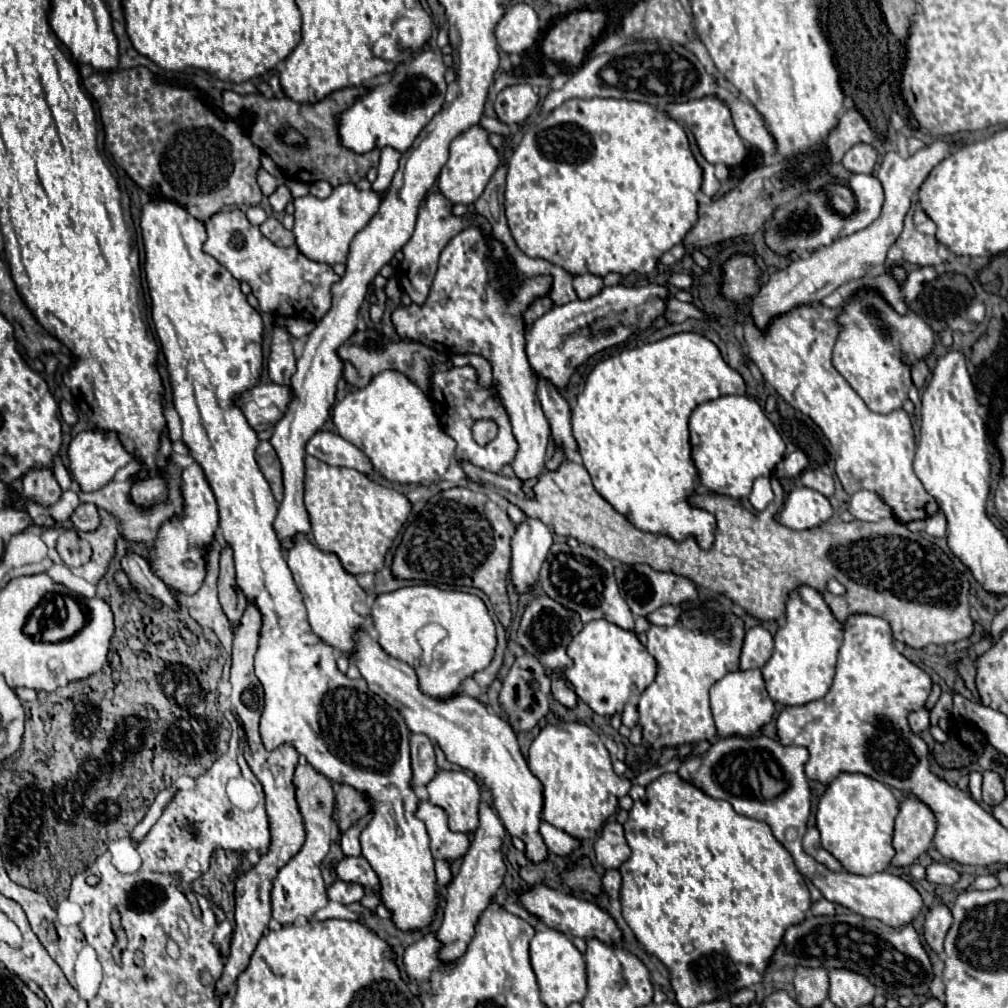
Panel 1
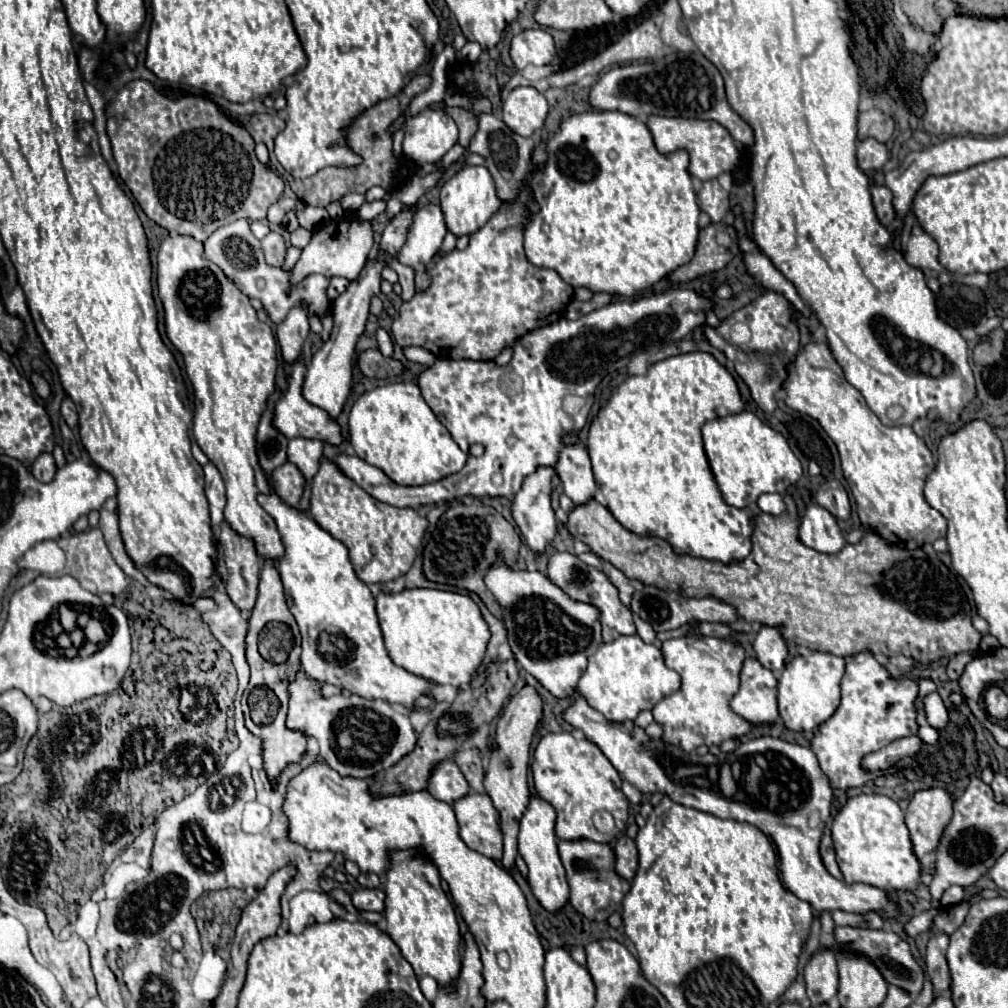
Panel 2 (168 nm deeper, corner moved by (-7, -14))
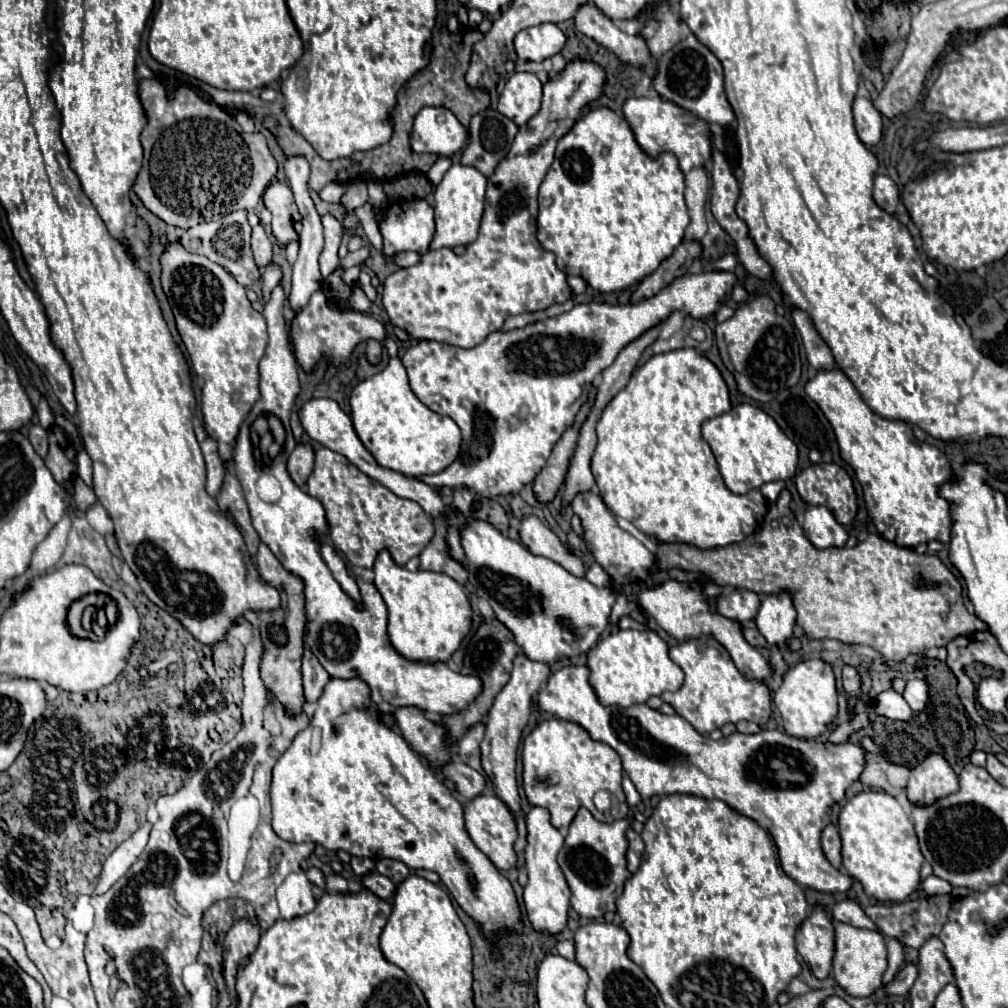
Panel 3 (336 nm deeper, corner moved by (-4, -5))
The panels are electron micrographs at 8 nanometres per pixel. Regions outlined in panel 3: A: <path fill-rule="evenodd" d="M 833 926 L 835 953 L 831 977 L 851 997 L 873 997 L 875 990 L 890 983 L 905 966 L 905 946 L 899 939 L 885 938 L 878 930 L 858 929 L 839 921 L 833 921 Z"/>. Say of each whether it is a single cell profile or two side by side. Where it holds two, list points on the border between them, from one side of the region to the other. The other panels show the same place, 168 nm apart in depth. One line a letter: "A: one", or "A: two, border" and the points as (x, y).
A: two, border (886, 938), (887, 966), (882, 973), (882, 981), (884, 983)

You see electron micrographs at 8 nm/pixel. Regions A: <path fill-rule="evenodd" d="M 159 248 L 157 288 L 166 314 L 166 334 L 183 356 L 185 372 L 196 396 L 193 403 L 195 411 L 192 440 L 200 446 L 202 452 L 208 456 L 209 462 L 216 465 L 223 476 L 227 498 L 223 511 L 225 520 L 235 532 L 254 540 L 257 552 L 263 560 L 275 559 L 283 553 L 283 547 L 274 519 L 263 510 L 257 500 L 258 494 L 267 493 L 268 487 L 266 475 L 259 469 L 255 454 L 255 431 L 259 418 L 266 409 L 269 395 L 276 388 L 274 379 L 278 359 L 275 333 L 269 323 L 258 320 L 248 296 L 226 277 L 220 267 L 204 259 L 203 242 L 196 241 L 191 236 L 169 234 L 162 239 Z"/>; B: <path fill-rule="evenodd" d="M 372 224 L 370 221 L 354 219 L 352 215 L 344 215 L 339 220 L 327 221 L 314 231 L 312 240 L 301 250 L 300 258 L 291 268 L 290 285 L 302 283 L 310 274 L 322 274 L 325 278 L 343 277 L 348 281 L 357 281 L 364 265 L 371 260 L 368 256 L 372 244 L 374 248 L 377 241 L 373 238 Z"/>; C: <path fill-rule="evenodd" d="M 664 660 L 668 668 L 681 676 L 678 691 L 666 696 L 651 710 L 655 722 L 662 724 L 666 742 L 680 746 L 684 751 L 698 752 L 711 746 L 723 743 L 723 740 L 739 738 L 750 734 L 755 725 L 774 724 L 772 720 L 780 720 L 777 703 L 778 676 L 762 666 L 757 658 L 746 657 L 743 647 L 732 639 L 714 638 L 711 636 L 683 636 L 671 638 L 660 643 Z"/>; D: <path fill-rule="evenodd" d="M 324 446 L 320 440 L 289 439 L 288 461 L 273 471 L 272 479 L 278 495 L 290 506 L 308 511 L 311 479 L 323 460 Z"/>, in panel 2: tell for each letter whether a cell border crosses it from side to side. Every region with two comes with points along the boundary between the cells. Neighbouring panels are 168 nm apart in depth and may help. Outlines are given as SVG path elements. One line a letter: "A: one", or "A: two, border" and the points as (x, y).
A: one
B: one
C: two, border (747, 657), (740, 668), (738, 689), (729, 704), (736, 713), (754, 725)
D: two, border (288, 461), (291, 461), (299, 469), (305, 480), (299, 506)

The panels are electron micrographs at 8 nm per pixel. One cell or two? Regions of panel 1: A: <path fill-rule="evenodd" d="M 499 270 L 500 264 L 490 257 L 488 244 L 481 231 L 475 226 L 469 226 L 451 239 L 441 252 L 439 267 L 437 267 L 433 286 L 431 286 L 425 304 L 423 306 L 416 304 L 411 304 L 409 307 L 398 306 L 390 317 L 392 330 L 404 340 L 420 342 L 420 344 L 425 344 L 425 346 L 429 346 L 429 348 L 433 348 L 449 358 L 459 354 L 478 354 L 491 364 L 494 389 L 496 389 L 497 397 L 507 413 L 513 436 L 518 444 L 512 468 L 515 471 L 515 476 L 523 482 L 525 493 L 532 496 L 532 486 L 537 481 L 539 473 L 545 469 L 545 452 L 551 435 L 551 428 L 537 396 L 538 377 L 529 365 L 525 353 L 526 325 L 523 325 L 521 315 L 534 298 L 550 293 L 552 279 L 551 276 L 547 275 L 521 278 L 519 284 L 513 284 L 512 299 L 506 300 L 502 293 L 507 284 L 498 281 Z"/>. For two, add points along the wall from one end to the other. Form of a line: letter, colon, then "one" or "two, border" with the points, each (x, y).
A: one

